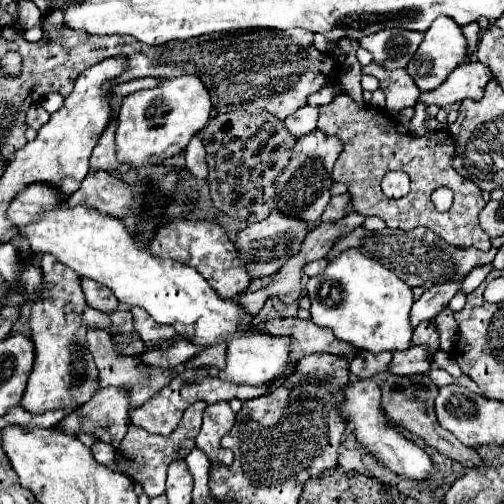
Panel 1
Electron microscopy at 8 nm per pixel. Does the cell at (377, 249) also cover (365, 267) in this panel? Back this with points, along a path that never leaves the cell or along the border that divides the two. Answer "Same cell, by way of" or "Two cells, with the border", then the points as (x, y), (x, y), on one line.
Two cells, with the border (329, 261), (333, 261), (345, 250), (357, 249), (362, 255), (372, 258), (374, 261), (379, 262), (381, 266), (394, 272), (412, 287)

